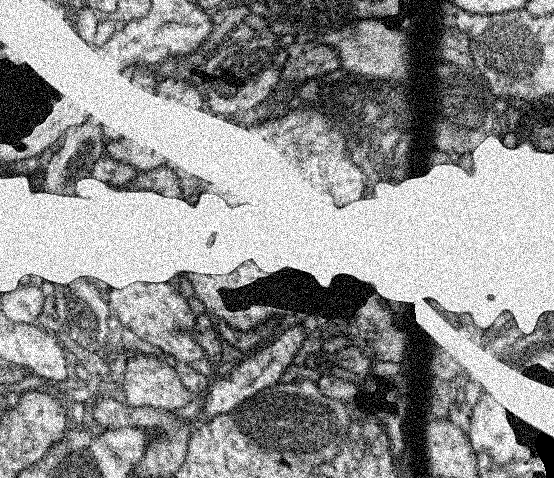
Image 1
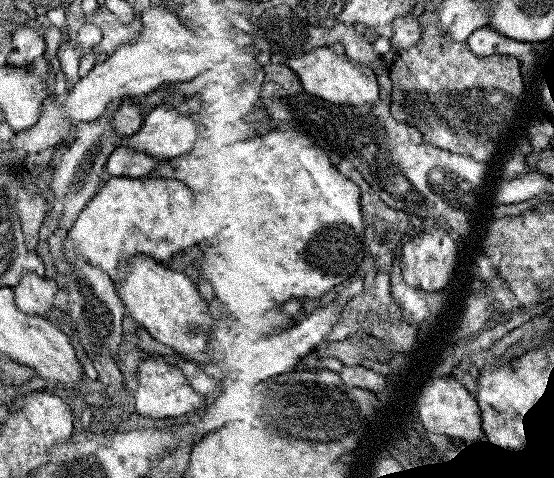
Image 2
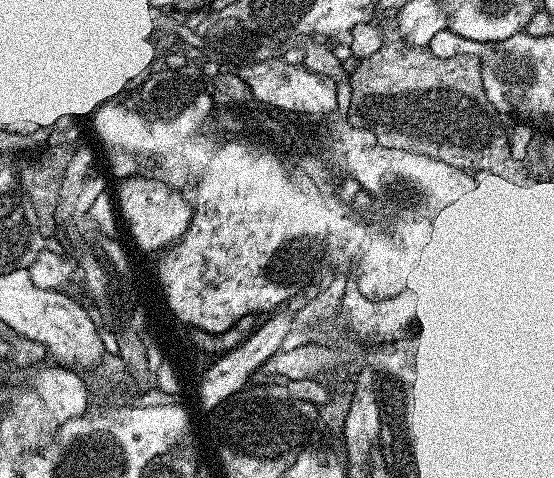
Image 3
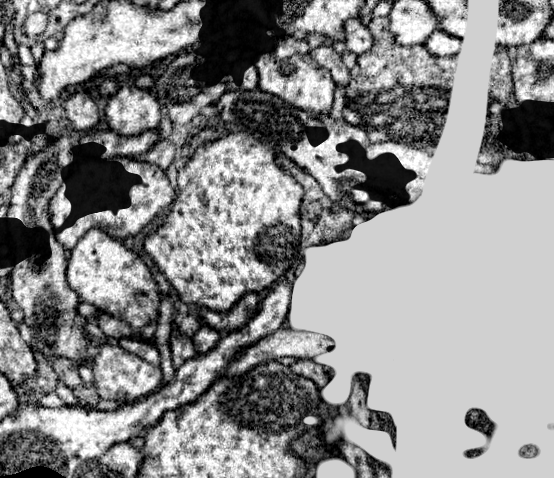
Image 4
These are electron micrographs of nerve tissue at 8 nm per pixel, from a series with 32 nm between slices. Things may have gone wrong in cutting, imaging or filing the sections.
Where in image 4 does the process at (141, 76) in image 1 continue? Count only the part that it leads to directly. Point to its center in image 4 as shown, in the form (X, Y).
(81, 111)

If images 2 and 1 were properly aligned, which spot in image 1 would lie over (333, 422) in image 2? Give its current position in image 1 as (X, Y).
(315, 433)

